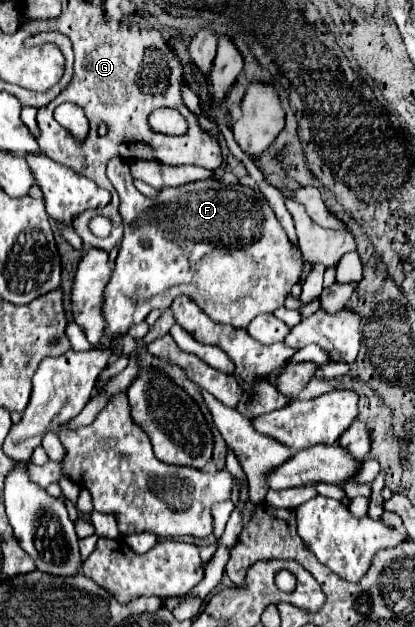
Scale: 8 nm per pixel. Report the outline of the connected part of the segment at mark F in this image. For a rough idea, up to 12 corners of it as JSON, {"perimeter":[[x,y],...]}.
{"perimeter":[[214,178],[140,194],[96,350],[186,294],[246,328],[304,262],[264,196]]}

